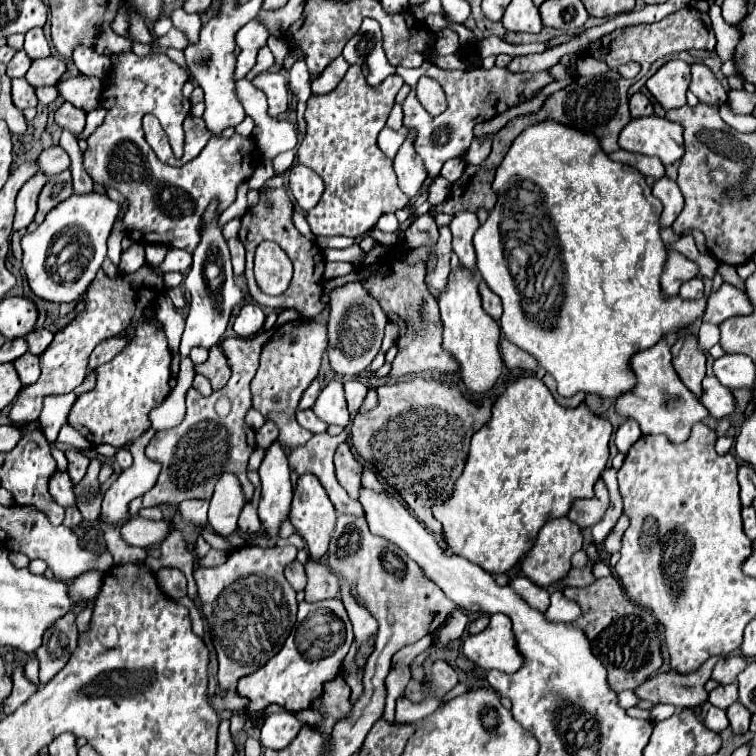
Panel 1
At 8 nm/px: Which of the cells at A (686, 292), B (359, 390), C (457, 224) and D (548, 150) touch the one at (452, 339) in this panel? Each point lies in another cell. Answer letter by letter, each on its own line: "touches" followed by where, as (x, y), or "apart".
A: apart
B: apart
C: touches (468, 271)
D: touches (500, 329)

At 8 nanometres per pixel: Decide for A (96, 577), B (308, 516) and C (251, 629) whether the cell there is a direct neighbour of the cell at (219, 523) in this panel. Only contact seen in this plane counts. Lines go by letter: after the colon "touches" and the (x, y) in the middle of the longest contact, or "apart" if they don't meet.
A: apart
B: apart
C: touches (239, 547)

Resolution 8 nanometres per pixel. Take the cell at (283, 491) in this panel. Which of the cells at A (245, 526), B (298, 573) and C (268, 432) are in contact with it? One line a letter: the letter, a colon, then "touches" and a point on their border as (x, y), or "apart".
A: touches (260, 519)
B: apart
C: touches (270, 444)

